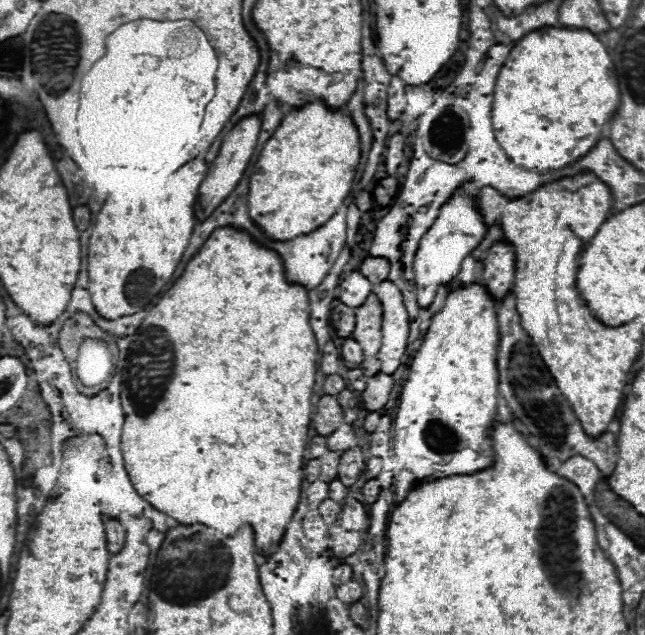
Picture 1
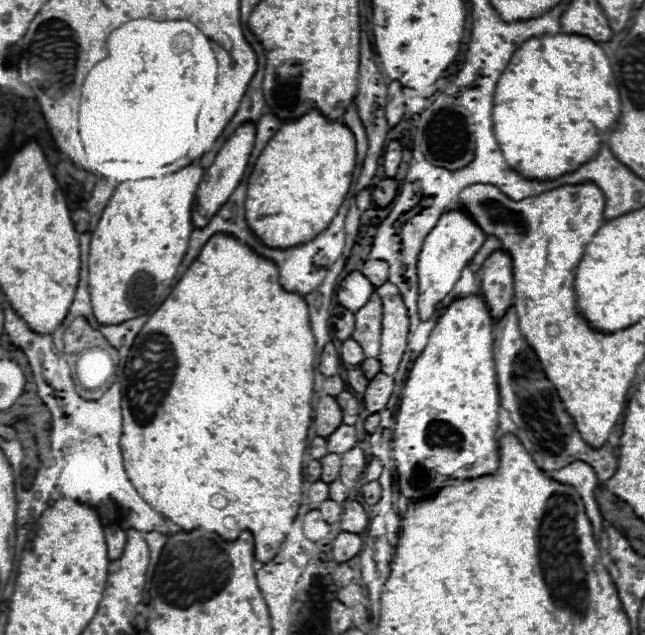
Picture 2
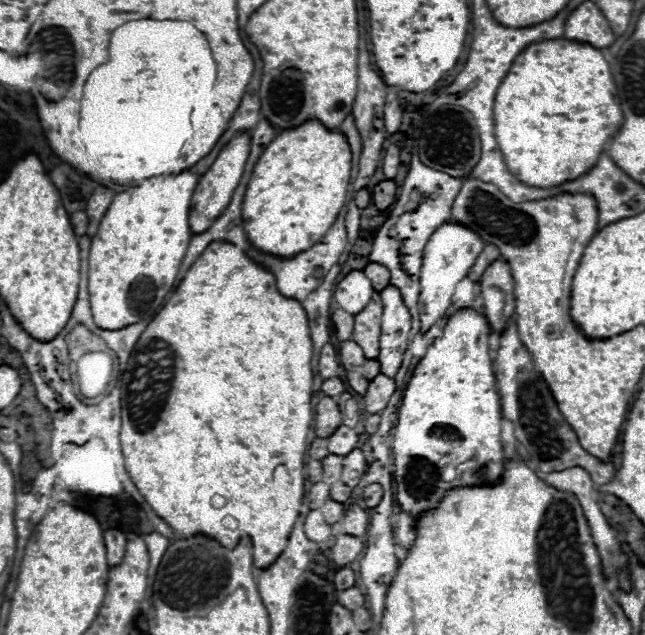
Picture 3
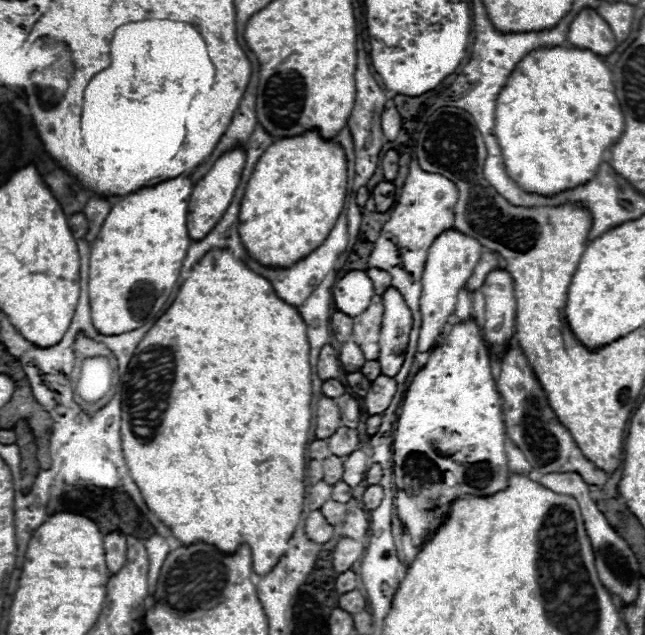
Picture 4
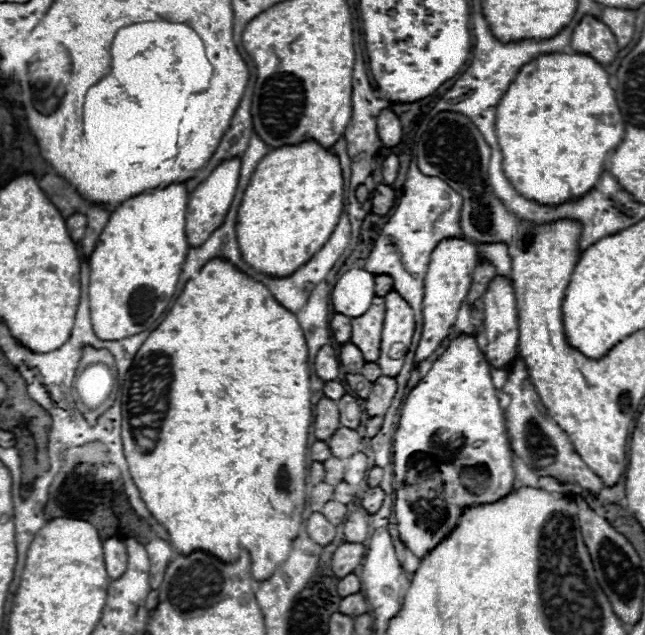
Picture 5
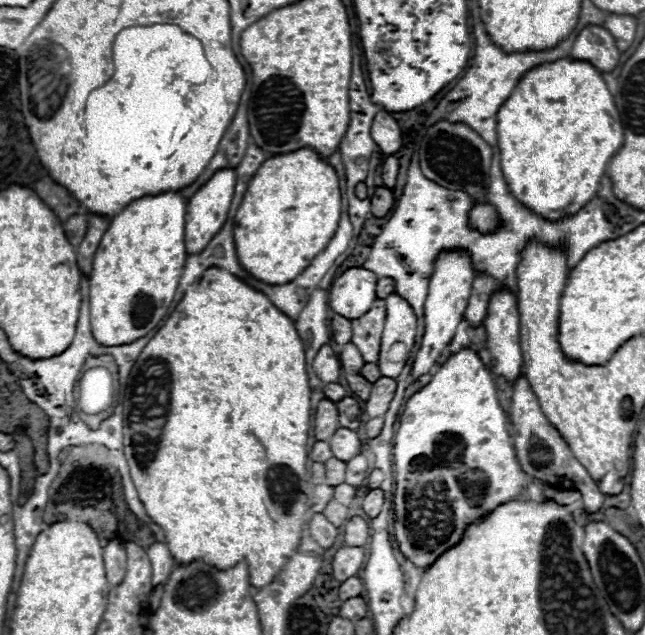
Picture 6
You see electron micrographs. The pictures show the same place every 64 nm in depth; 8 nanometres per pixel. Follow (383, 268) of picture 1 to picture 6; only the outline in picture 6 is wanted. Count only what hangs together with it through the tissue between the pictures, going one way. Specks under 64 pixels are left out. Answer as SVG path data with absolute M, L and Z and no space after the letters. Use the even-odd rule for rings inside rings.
M378 278L378 284L376 284L376 296L378 298L386 298L394 292L394 280L392 278Z

